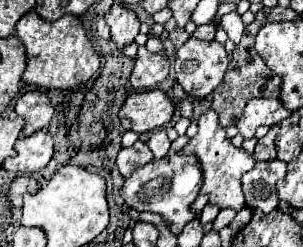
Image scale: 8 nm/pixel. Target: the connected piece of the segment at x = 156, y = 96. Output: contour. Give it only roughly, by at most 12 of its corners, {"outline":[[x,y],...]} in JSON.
{"outline":[[160,89],[130,95],[122,127],[146,133],[172,119],[174,103]]}

